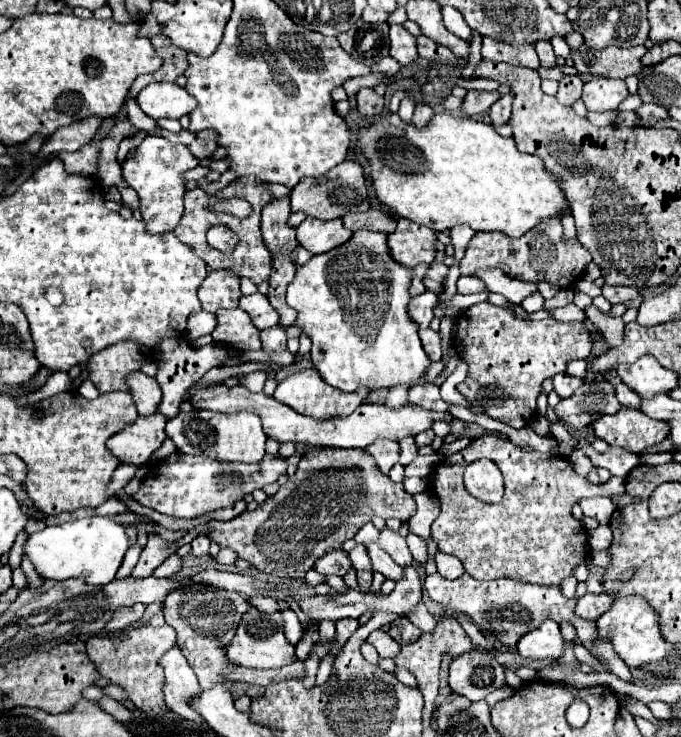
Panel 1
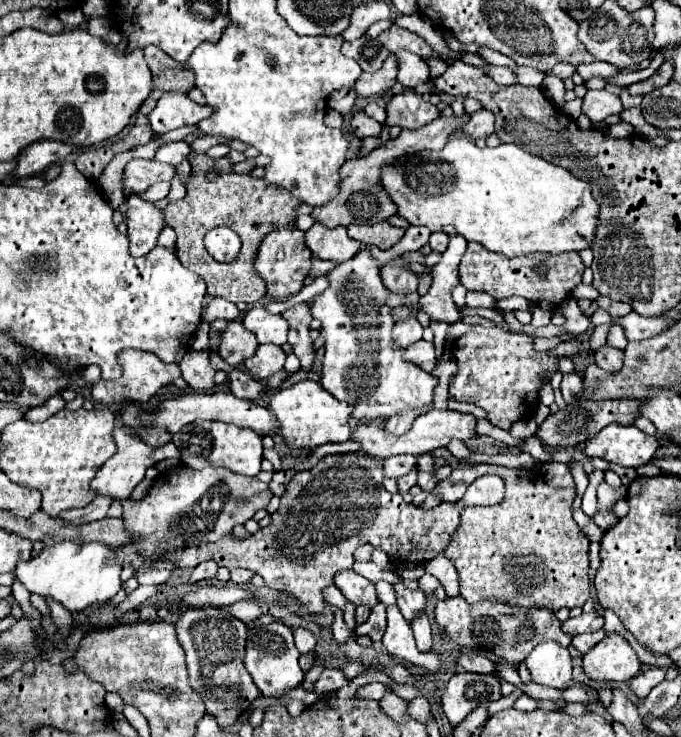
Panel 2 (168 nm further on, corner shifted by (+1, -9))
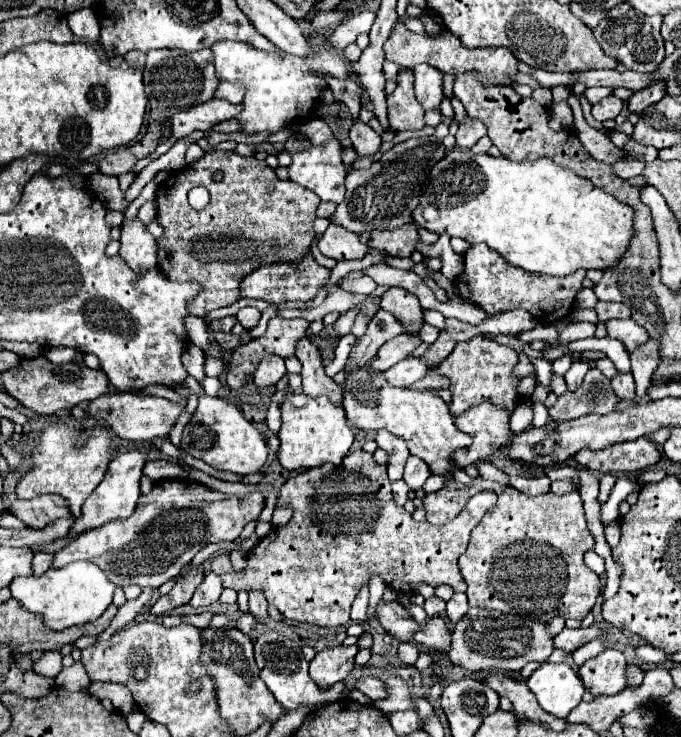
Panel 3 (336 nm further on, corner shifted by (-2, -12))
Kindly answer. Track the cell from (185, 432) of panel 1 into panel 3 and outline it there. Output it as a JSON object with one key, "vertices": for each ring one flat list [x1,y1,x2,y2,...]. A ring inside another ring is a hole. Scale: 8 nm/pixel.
{"vertices":[[199,396,199,406,191,422,183,430,181,446,193,458,203,460,205,464,217,470,233,472,239,476,259,472,263,464,267,462,267,444,263,436,259,434,259,430,251,422,245,420,245,416,235,404,229,404,223,398]]}

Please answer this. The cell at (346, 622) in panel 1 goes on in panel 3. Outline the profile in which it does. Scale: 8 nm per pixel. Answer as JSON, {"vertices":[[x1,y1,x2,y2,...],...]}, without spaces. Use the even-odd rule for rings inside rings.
{"vertices":[[387,676,383,678,383,682,387,684,388,698,383,701,375,701,374,706,381,710,384,714,397,712,397,710,417,710,415,704,411,702,411,694,409,688,405,686,405,682,397,676]]}

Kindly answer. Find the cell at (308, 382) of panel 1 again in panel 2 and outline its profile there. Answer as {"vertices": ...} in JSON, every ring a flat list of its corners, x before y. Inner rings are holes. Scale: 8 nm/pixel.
{"vertices":[[298,381,292,387,278,389,270,395,268,409,276,413,280,421,280,431,284,435,284,441,290,447,318,447,324,443,342,443,350,439,350,417,354,407,334,399,318,381]]}

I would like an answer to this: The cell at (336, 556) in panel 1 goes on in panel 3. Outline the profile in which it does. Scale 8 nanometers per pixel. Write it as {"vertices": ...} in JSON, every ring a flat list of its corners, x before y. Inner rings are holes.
{"vertices":[[381,602,377,606,377,620,381,622,387,634,401,642,411,640,419,628,413,616,399,602]]}

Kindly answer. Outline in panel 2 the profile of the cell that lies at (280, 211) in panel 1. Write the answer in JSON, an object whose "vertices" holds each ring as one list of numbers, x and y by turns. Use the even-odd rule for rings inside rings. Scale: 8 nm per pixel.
{"vertices":[[296,227,272,229,260,243,256,257,256,273,266,281,270,297,288,297,302,289,304,279,310,271,310,259,312,253,308,253,308,247,304,245,304,231]]}

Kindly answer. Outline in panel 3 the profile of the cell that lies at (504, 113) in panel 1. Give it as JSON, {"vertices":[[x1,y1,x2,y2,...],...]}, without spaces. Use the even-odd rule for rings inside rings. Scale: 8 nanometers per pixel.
{"vertices":[[467,118,463,124,459,124,459,130,457,130,455,138,457,138,459,148,471,148,485,134,487,134,487,128,483,126,481,120]]}

